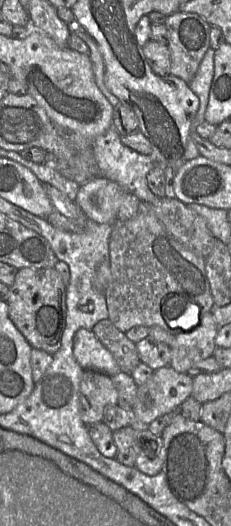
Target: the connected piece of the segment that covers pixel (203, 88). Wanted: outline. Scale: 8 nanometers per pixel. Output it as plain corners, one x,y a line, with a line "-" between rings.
210,47
206,51
194,78
188,83
190,89
199,98
199,108
191,125
192,131
205,121
209,90
214,76
214,56
215,49

